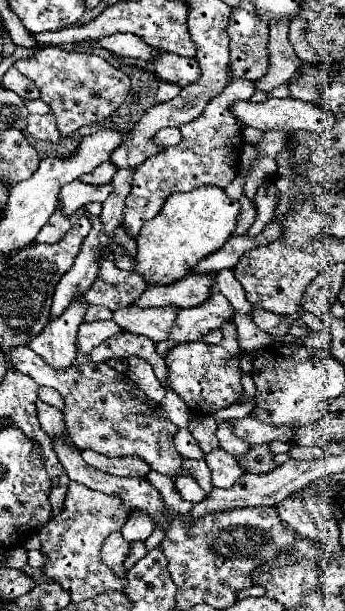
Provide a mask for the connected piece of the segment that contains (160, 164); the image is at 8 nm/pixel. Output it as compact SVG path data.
M235 79L231 81L221 95L211 99L205 107L205 113L197 117L195 121L181 125L183 139L179 145L165 149L161 155L145 159L135 175L133 175L133 189L125 199L125 211L123 211L123 225L129 235L137 237L143 223L153 219L165 199L175 191L193 191L203 185L215 185L215 187L227 187L237 171L239 171L239 155L241 155L241 143L243 133L241 127L235 123L233 115L229 115L229 103L245 101L255 93L253 81Z

